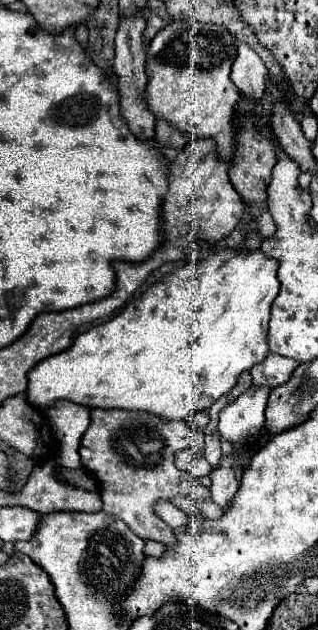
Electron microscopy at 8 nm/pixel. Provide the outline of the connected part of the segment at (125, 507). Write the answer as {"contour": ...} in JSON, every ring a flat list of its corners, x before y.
{"contour":[[92,411,92,423,82,435,80,461,100,483,102,511,124,521,138,537,160,541,164,547,174,547,178,537,156,515,154,505,162,499,170,501,178,495,210,499,210,489,192,475,186,475,174,465,174,453,188,447,198,435,186,423,162,423,152,415,136,411]]}

